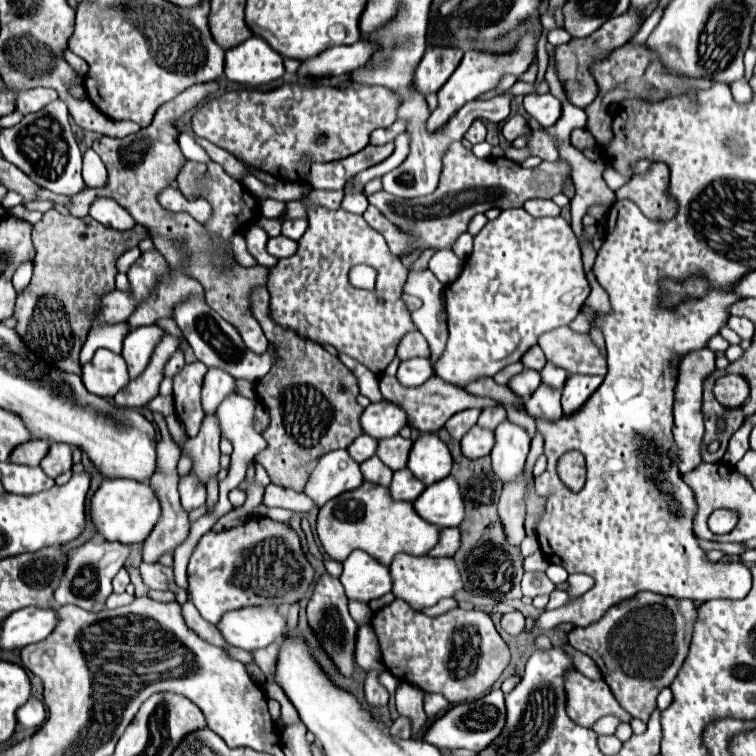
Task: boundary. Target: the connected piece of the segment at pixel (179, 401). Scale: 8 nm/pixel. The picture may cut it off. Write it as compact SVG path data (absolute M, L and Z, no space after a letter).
M201 362L185 364L181 372L173 378L173 398L175 398L175 414L179 422L185 426L185 432L189 438L195 438L201 422L203 422L203 410L201 410L201 384L203 376L207 372L207 366Z

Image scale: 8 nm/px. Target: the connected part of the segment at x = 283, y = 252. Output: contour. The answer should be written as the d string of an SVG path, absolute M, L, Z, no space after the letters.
M277 236L277 238L269 238L267 242L267 250L275 256L275 258L289 258L293 256L293 252L299 248L299 244L287 236Z

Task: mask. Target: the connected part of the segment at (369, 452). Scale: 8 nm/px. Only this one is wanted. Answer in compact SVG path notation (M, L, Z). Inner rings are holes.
M361 434L361 436L347 448L347 452L351 454L353 460L357 460L357 462L361 464L361 462L365 462L367 458L371 458L371 456L377 454L377 446L379 446L379 440L377 440L377 438L373 438L373 436L369 436L369 434Z

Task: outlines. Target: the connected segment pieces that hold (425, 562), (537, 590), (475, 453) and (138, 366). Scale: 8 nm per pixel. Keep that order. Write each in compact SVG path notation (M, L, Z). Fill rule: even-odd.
M399 554L391 562L391 576L393 576L393 594L403 598L415 610L435 606L443 598L453 598L459 590L463 590L461 574L453 558L433 558L433 556L411 556Z
M525 572L521 588L523 588L523 596L535 598L541 594L549 596L555 590L555 584L545 576L545 572Z
M475 424L475 428L471 428L463 440L461 440L461 450L467 458L481 458L481 456L487 456L491 450L493 450L493 444L495 444L495 436L493 436L493 430L487 430L487 428L479 428Z
M157 324L151 326L139 326L131 330L123 342L123 358L129 366L129 378L135 380L151 362L151 356L165 336L165 330Z

